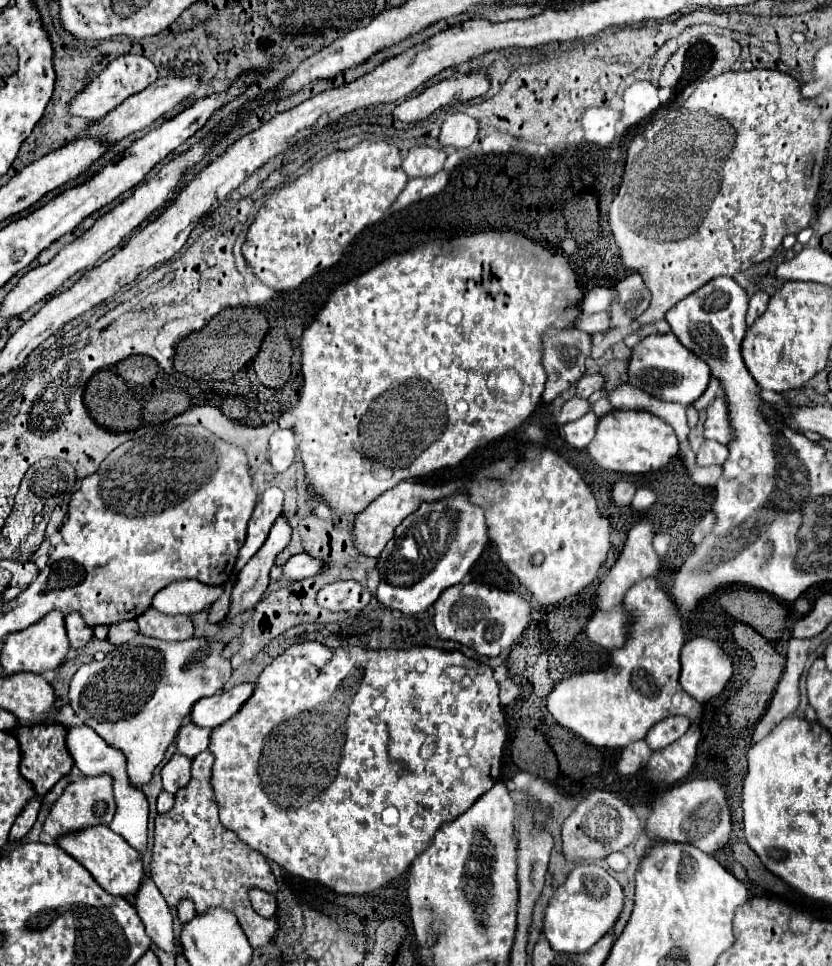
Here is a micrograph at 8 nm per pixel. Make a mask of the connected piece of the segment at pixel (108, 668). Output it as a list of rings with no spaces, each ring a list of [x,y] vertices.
[[[138,634],[134,640],[116,646],[102,662],[84,664],[70,682],[70,706],[86,726],[94,728],[108,744],[124,750],[130,768],[130,780],[136,786],[144,786],[152,778],[152,770],[162,762],[168,744],[174,740],[184,716],[196,700],[214,696],[224,688],[232,672],[230,660],[222,656],[222,646],[216,638],[192,636],[184,642],[164,642]]]

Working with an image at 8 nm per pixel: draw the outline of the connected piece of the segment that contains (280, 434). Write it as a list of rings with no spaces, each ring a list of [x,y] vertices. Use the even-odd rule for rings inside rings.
[[[276,430],[270,436],[270,464],[276,472],[286,472],[296,456],[296,438],[292,430]]]

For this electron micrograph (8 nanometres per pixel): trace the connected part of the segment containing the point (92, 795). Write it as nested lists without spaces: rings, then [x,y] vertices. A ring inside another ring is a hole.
[[[98,776],[98,778],[80,778],[76,782],[70,782],[60,800],[52,806],[46,822],[44,822],[44,832],[58,840],[60,836],[80,832],[84,828],[92,826],[108,826],[112,822],[116,804],[114,804],[114,794],[112,794],[112,778],[108,776]]]

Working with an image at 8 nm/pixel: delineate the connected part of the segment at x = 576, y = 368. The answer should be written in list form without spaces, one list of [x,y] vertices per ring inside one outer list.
[[[548,328],[542,334],[542,366],[548,376],[544,386],[546,402],[552,402],[560,392],[564,392],[568,386],[572,386],[576,380],[582,378],[588,356],[590,356],[590,334],[578,328]]]

